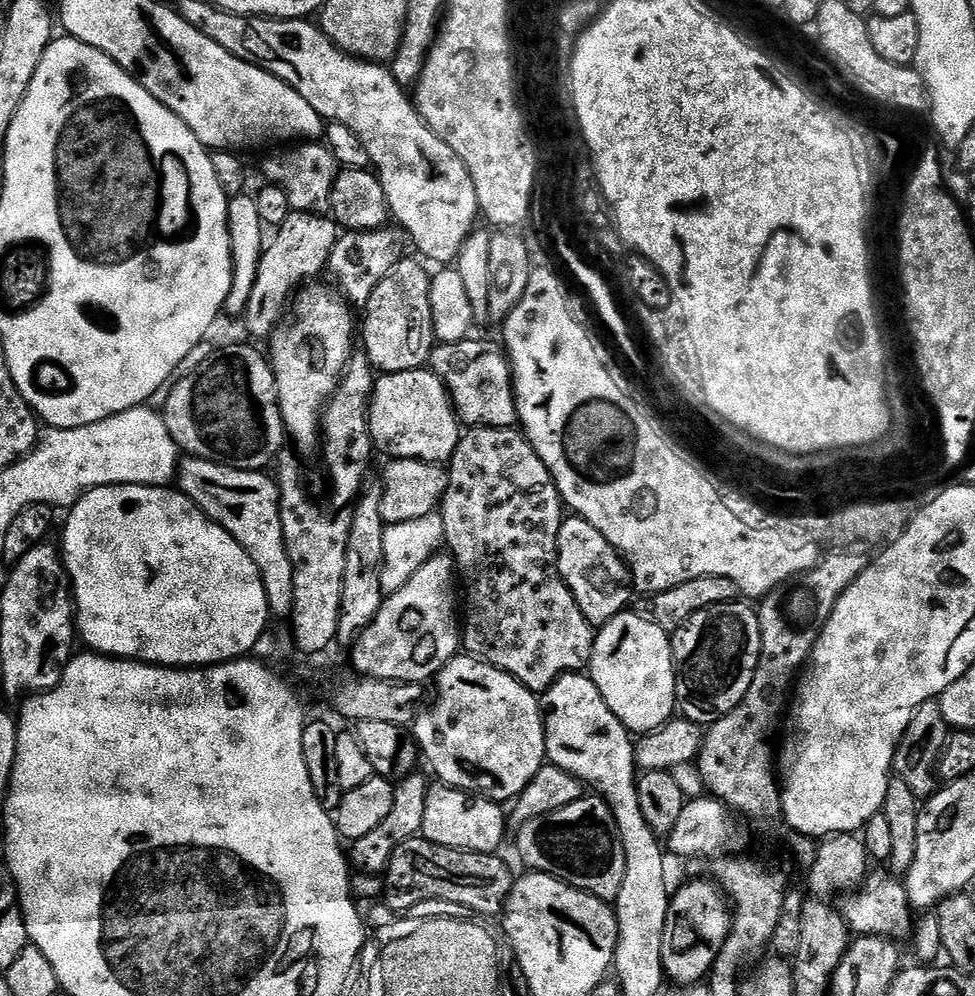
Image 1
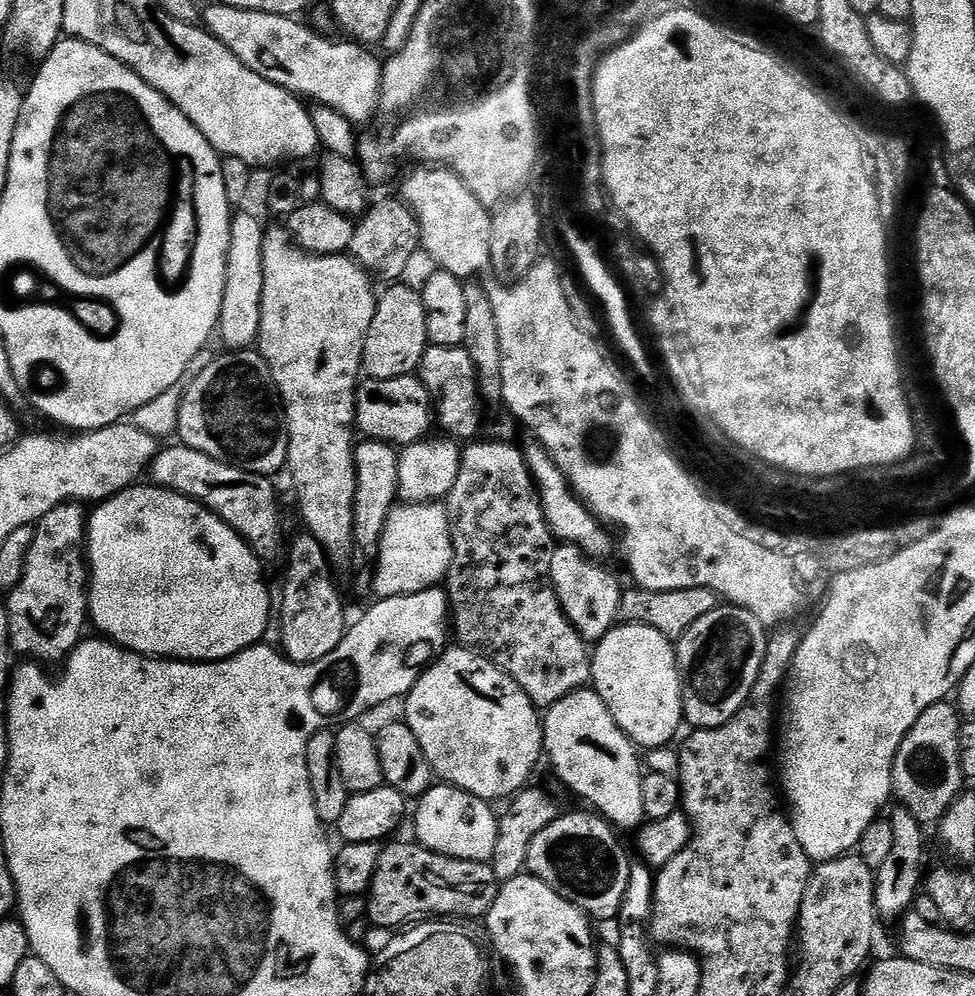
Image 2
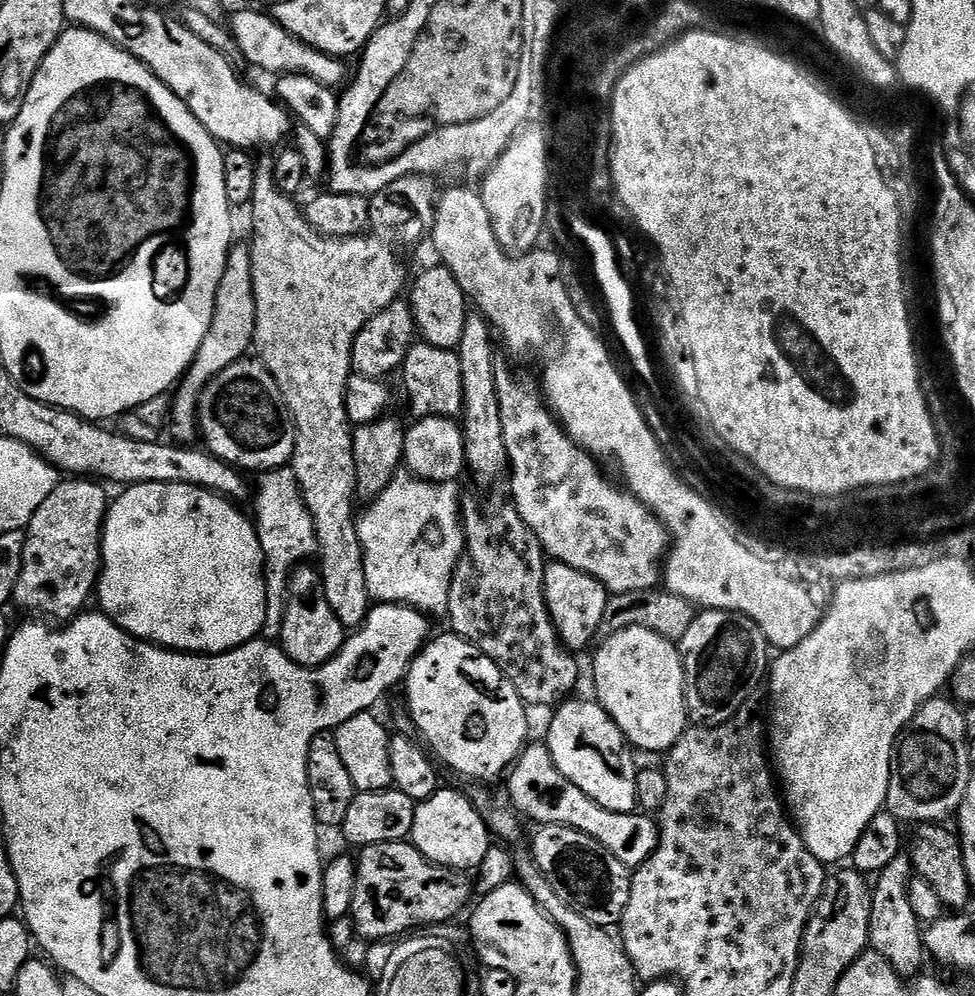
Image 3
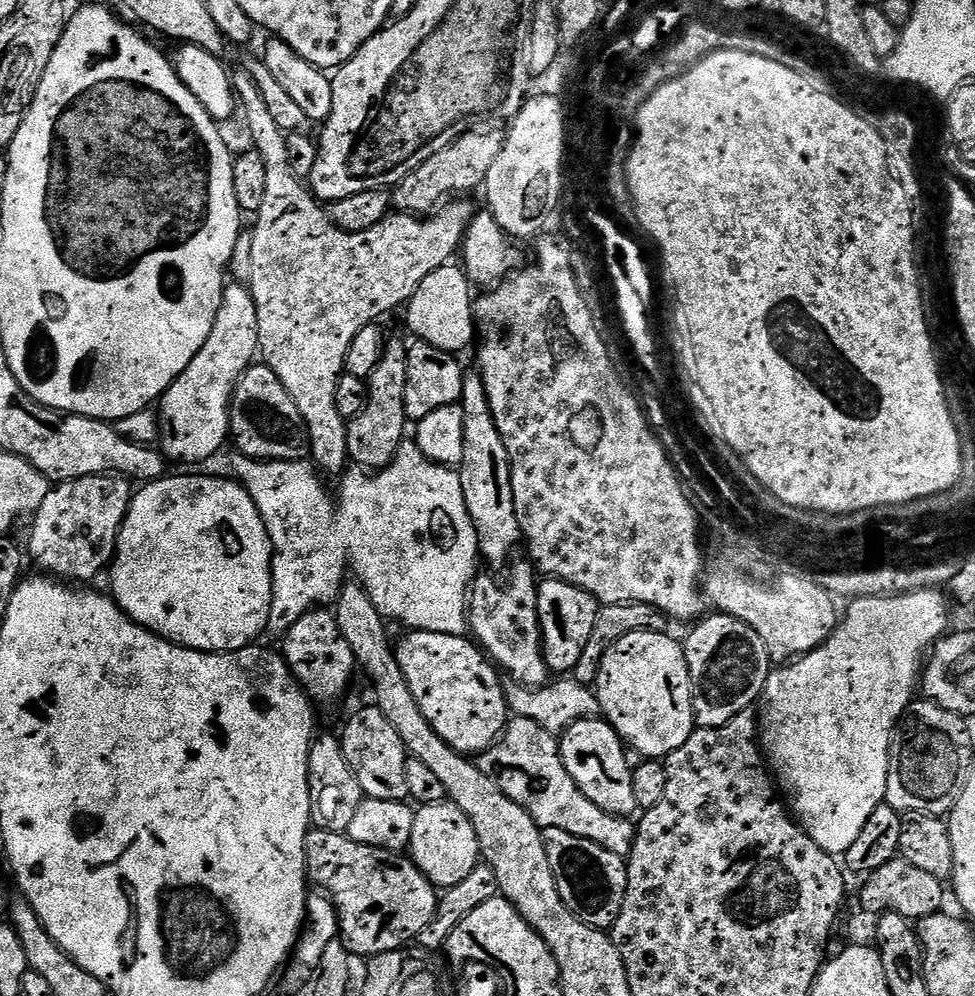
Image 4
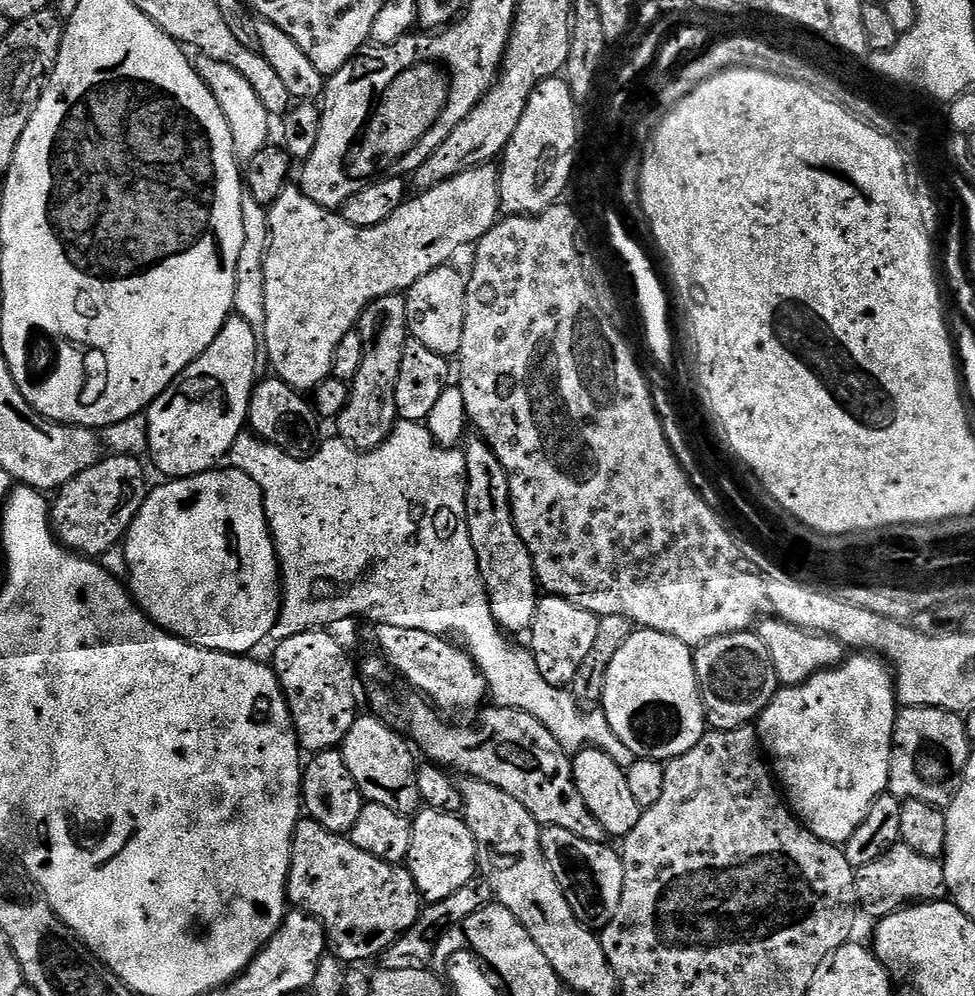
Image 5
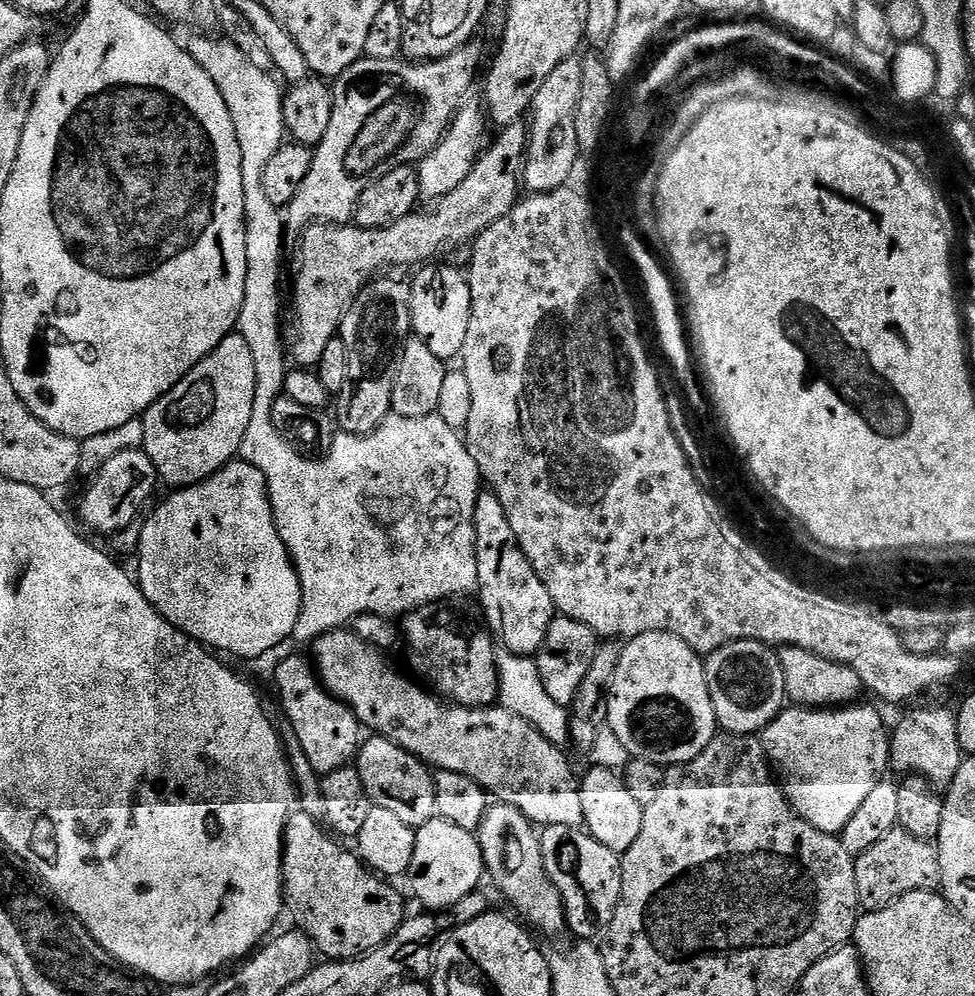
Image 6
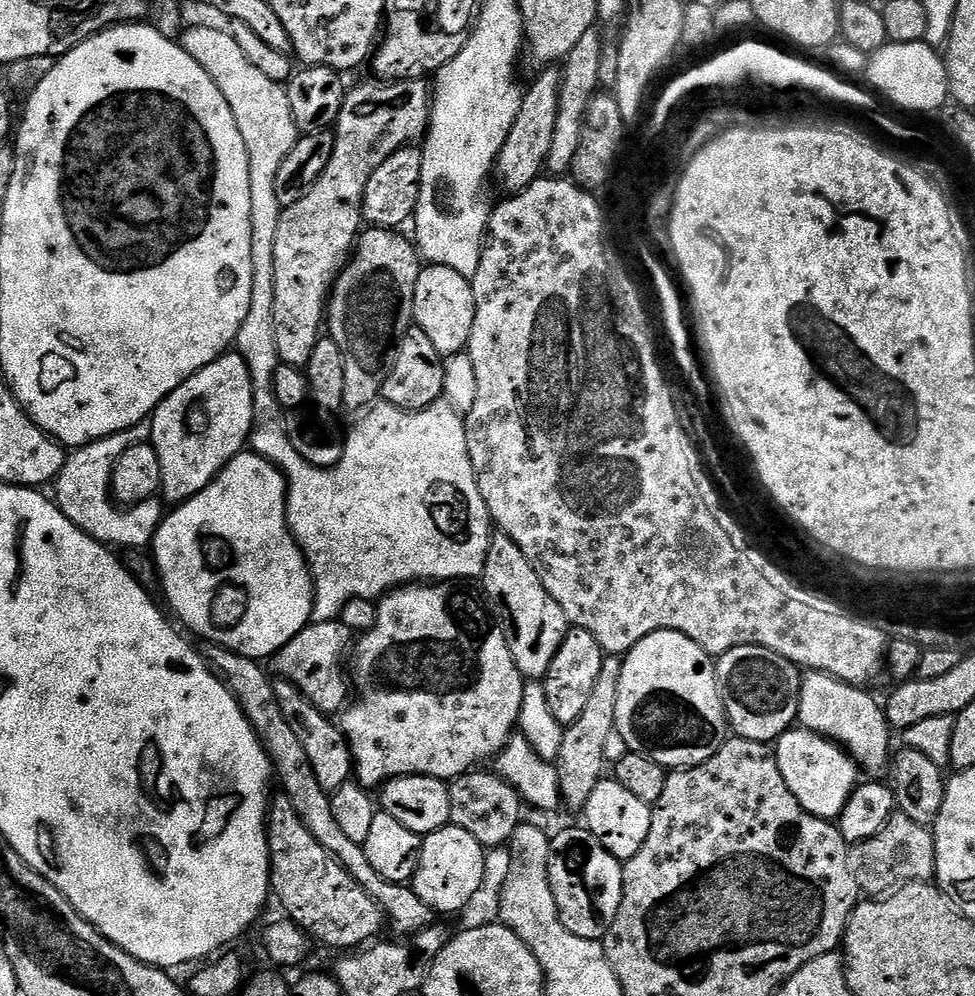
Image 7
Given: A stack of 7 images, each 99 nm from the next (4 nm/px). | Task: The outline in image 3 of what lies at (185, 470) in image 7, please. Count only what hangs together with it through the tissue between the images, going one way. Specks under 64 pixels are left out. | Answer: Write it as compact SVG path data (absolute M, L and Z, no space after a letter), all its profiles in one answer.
M233 247L228 253L228 261L224 267L222 274L222 282L218 282L218 294L216 295L216 309L212 315L210 322L210 330L206 334L206 338L202 342L202 346L198 350L198 354L192 359L192 364L188 371L184 373L179 381L178 387L175 389L176 401L172 404L172 436L173 441L179 442L181 445L188 446L193 443L192 439L198 436L198 409L200 407L200 395L203 394L209 382L218 374L222 374L222 370L226 370L226 366L230 366L234 362L245 359L249 355L250 349L254 344L256 334L256 303L254 302L254 278L252 277L252 253L247 247Z

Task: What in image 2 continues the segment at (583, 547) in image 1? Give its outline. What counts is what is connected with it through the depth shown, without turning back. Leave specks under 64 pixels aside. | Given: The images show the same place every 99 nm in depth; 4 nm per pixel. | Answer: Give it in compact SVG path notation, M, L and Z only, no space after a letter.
M561 543L553 547L550 558L550 574L558 602L566 618L582 639L598 642L610 629L615 628L620 615L622 585L604 569L603 563L591 560L581 548Z

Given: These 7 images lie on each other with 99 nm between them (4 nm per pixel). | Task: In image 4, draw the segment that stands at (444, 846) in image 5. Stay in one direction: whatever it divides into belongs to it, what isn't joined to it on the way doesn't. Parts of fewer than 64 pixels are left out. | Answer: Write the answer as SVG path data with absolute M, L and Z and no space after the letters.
M449 799L433 804L421 804L416 808L414 834L410 834L408 848L412 861L416 863L418 870L422 870L422 874L426 874L428 881L438 890L457 888L463 880L470 878L470 874L482 860L478 846L478 834L474 834L474 826L470 822L470 818L466 818L466 814L462 814L462 810L458 810L458 806Z

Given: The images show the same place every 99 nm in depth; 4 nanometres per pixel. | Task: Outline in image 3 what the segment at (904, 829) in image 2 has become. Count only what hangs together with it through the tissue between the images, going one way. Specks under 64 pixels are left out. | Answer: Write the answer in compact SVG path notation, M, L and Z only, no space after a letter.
M901 854L878 873L872 891L872 909L870 910L868 943L871 951L882 954L886 962L902 977L916 978L925 971L926 949L924 946L924 928L910 906L909 886L914 879L911 855Z

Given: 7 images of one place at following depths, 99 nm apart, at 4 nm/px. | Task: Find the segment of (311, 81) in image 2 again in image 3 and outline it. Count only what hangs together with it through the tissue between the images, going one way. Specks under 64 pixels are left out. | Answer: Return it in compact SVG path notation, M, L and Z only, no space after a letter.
M267 11L240 12L230 21L230 27L232 36L238 42L238 50L242 50L253 69L261 68L264 72L276 72L280 76L309 76L333 90L345 83L343 59L307 48L301 40L296 40L286 30L282 30L282 26L278 26L278 22Z

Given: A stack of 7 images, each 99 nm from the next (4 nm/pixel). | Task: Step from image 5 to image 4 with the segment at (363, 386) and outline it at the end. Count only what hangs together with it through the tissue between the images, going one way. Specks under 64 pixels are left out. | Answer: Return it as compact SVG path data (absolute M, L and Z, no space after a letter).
M385 347L378 366L366 381L368 397L362 414L347 421L348 459L355 467L365 470L384 468L393 458L401 444L405 443L404 424L409 423L406 414L406 362L408 353L403 347Z

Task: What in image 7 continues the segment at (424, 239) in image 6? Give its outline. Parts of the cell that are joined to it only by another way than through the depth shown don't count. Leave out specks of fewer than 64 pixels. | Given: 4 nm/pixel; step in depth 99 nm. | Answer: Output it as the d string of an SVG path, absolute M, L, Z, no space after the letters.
M556 66L545 67L541 72L544 73L532 85L527 85L522 106L518 110L518 118L514 118L514 126L496 156L494 180L495 183L497 180L508 194L518 193L535 180L541 179L550 152L550 142L554 142L554 126L558 126L560 109L562 72Z

